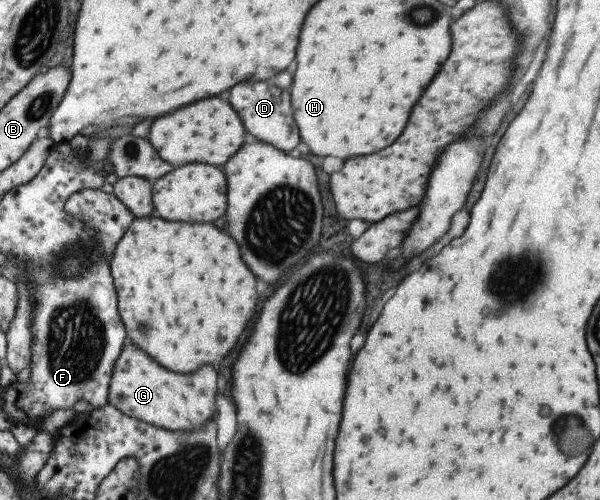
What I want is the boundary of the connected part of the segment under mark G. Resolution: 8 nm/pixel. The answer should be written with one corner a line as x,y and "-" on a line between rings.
128,341
122,345
112,367
108,383
107,403
122,411
124,415
140,419
148,425
168,429
168,431
194,431
204,427
206,421
216,413
214,399
218,395
216,371
206,365
192,375
178,375
156,365
148,355
134,349

